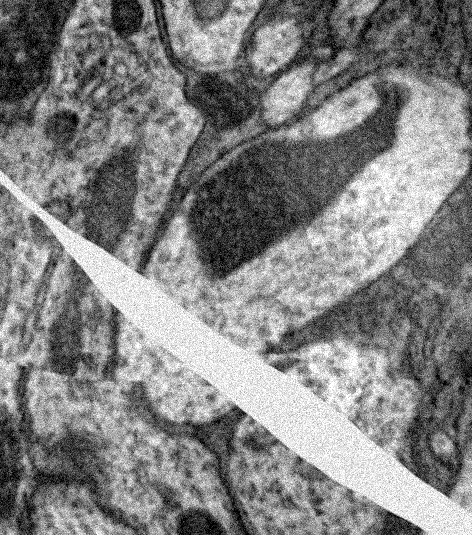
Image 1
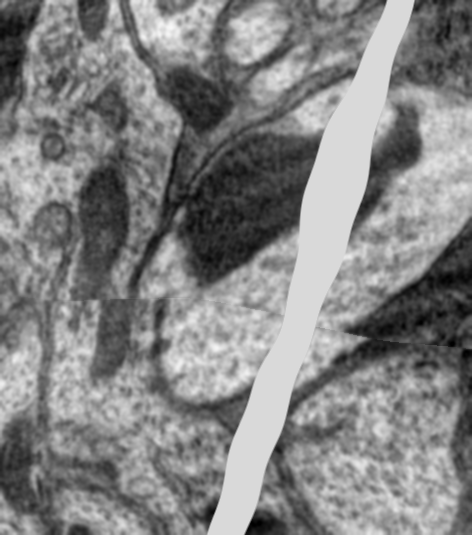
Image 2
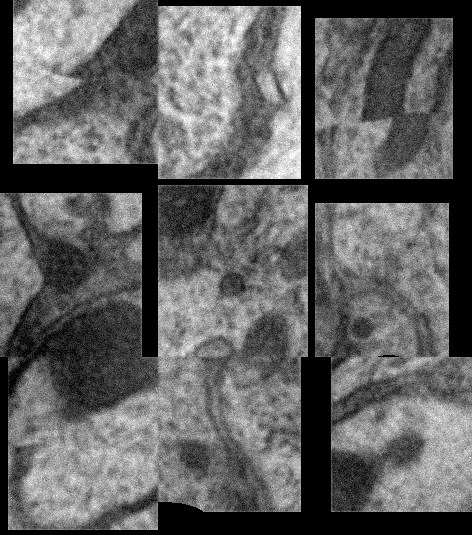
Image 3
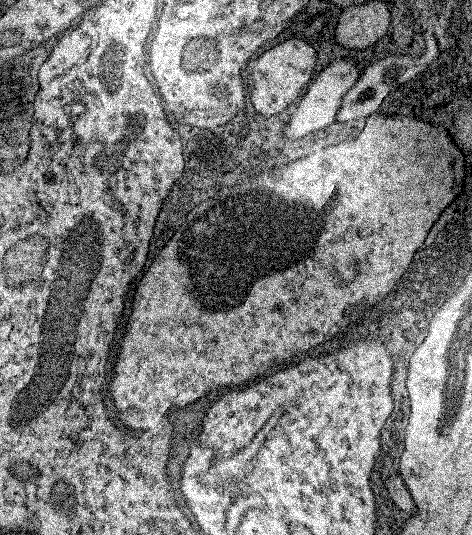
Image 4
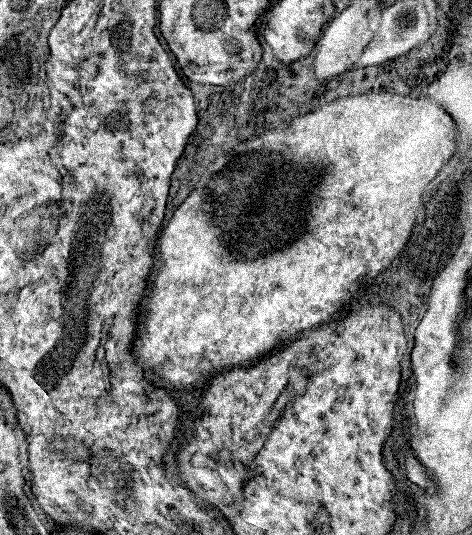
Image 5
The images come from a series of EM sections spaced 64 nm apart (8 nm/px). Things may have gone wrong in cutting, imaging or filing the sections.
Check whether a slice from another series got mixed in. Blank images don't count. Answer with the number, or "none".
none

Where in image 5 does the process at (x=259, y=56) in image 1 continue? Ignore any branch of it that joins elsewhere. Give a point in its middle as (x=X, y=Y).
(x=292, y=29)

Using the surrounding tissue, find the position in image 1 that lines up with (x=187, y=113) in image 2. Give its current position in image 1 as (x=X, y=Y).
(x=210, y=114)

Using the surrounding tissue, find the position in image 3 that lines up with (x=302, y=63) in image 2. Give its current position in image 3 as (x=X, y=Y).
(x=352, y=376)

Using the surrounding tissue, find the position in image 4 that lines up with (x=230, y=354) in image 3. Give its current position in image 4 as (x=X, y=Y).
(x=49, y=248)

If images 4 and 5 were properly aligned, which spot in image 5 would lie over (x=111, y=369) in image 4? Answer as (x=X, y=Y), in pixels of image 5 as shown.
(x=134, y=329)

